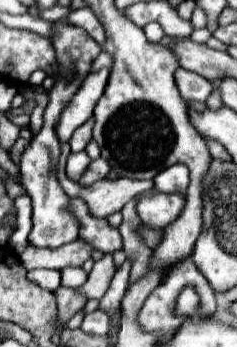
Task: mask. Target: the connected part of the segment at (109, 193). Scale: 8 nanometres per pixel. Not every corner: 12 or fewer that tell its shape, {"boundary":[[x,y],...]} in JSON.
{"boundary":[[62,143],[56,177],[68,197],[82,197],[96,217],[120,211],[154,181],[106,177],[80,187],[64,175],[70,145]]}

